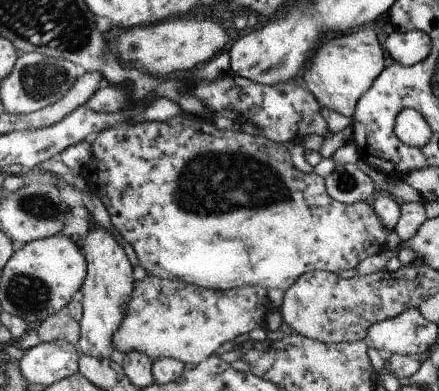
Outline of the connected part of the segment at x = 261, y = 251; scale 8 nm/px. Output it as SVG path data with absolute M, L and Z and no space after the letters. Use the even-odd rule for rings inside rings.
M178 114L166 121L146 121L132 124L121 122L107 128L90 138L92 160L83 168L83 176L88 190L96 194L106 207L114 228L136 252L140 266L147 274L168 280L184 280L205 289L228 290L242 286L260 286L266 290L278 288L288 290L300 276L312 271L328 271L340 274L342 270L356 268L365 258L380 254L386 249L386 236L390 228L384 228L374 208L366 203L354 202L344 204L332 198L325 189L325 179L312 171L310 174L300 172L285 144L272 142L262 135L253 135L244 130L238 132L219 130L214 122L195 116L183 117Z

